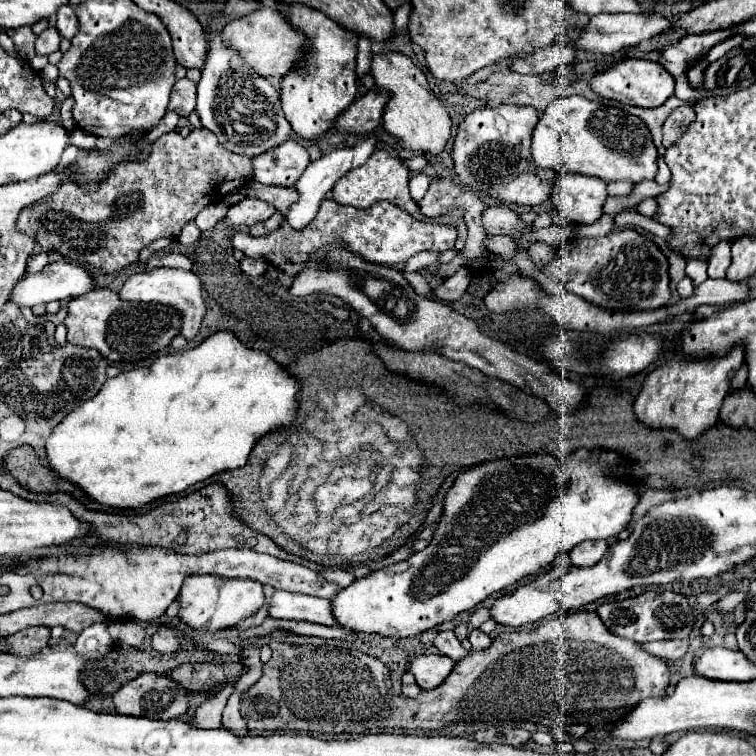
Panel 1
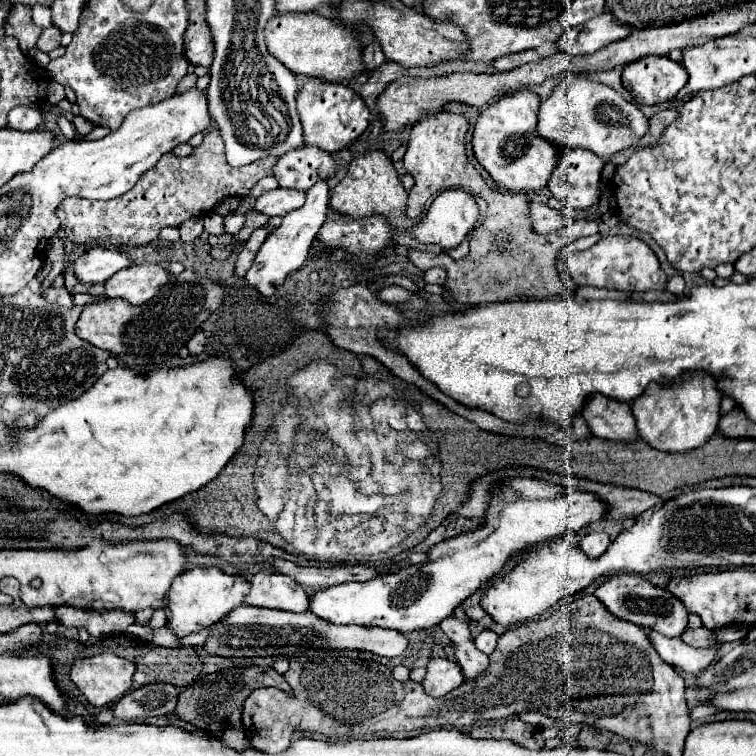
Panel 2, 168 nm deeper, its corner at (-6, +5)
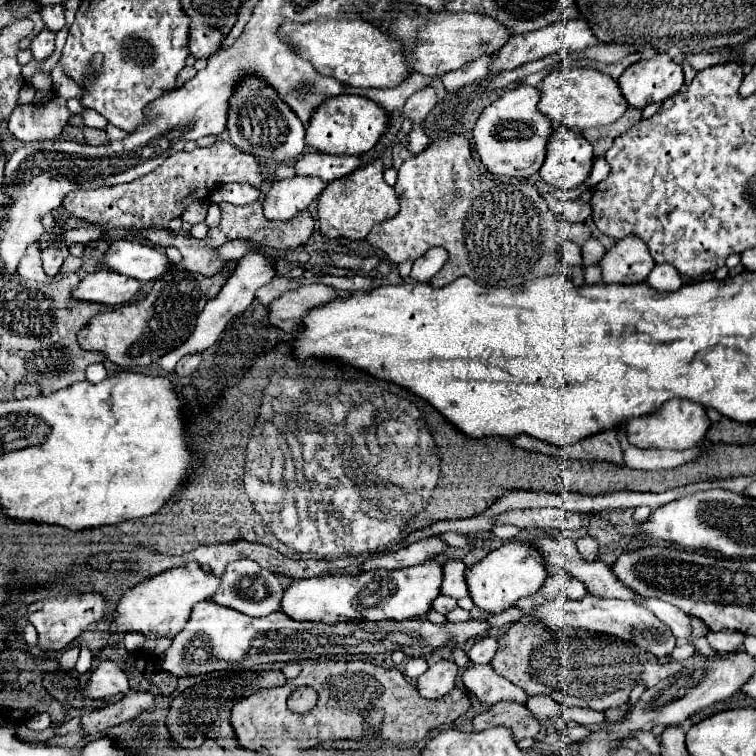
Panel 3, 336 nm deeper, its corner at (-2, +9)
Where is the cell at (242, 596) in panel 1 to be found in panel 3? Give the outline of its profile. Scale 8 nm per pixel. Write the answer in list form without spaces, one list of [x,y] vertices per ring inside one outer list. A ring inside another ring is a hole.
[[[187,562],[185,566],[165,570],[151,580],[145,580],[137,584],[135,588],[127,590],[125,596],[119,600],[115,612],[115,632],[143,632],[147,638],[159,638],[169,636],[173,638],[179,634],[193,610],[193,604],[211,600],[213,592],[217,592],[217,584],[221,582],[219,576],[213,576],[211,572],[205,572],[199,564]]]

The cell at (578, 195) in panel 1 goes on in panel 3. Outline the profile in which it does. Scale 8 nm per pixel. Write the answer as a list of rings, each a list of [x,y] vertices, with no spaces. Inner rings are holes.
[[[557,126],[549,138],[547,158],[539,176],[553,188],[579,188],[593,168],[593,148],[581,136],[565,126]]]

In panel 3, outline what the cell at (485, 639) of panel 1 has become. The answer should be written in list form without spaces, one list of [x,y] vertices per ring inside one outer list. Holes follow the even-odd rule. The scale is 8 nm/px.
[[[483,636],[473,644],[473,648],[469,650],[467,656],[475,664],[489,664],[495,656],[495,650],[497,650],[497,640],[491,636]]]

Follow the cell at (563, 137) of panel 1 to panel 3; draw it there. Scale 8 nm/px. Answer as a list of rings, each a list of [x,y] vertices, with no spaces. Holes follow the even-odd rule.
[[[559,68],[559,70],[553,70],[543,80],[541,100],[537,108],[551,122],[563,124],[569,130],[579,134],[585,128],[603,128],[613,124],[625,114],[629,104],[611,76],[605,76],[593,68]]]

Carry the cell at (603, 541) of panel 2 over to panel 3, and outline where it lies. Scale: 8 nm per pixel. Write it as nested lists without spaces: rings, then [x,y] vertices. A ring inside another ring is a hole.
[[[581,536],[577,538],[577,550],[583,560],[597,560],[599,554],[599,542],[593,536]]]

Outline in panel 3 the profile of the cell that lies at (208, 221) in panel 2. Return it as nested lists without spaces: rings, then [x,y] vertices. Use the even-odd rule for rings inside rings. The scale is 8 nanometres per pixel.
[[[197,202],[197,204],[191,204],[185,214],[181,216],[183,222],[189,222],[189,224],[199,224],[199,222],[205,222],[205,216],[207,216],[207,202]]]

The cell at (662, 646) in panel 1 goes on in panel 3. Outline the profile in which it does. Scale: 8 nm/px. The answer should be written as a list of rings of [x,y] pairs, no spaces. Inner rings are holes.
[[[707,632],[707,642],[715,652],[735,652],[743,646],[743,636],[739,632]]]

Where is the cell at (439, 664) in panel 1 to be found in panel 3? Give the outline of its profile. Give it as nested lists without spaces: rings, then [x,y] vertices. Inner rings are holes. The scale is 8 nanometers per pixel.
[[[439,660],[417,678],[417,690],[423,698],[441,698],[455,688],[459,668],[453,660]]]

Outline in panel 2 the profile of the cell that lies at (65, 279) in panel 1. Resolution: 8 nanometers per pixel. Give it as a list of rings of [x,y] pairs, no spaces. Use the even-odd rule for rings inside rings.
[[[91,248],[85,256],[75,260],[75,276],[79,282],[105,282],[113,272],[131,266],[131,258],[117,248]]]

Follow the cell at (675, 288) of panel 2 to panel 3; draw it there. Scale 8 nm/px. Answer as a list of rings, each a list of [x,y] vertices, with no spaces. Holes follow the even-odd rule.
[[[663,264],[653,268],[653,272],[647,276],[647,284],[657,292],[673,292],[681,288],[683,280],[681,280],[681,274],[673,266]]]

